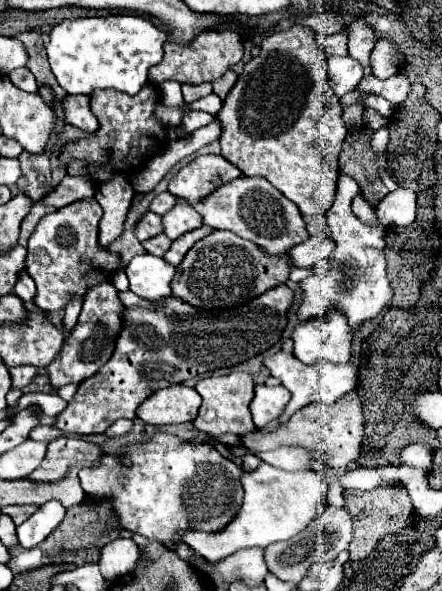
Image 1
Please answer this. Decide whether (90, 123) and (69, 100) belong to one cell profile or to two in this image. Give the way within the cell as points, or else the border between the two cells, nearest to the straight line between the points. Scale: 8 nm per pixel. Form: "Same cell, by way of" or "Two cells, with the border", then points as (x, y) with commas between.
Same cell, by way of (88, 118), (78, 113)

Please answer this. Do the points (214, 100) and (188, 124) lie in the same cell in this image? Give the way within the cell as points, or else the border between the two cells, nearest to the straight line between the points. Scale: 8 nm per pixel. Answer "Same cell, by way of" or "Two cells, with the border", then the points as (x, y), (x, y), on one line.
Two cells, with the border (184, 111), (207, 111), (208, 113), (211, 113), (215, 116)

